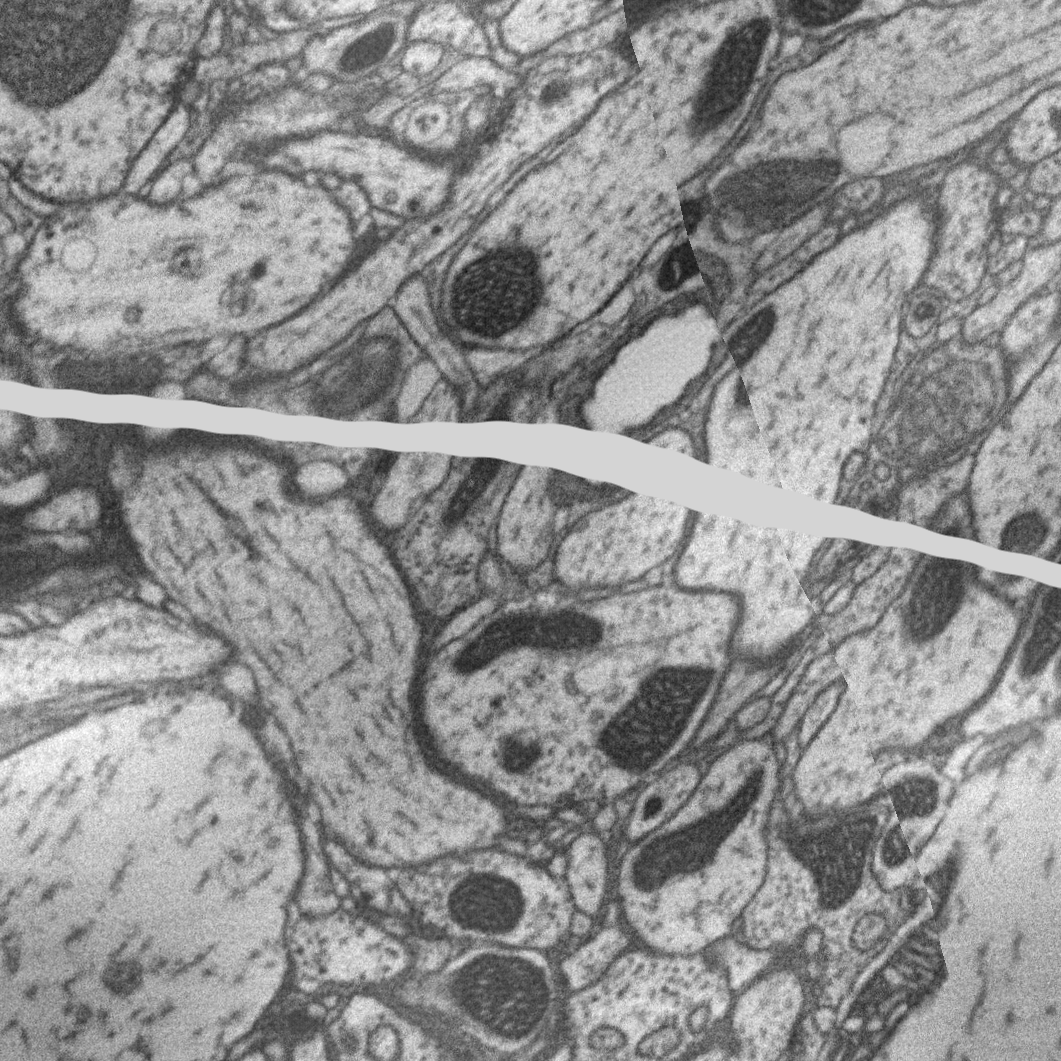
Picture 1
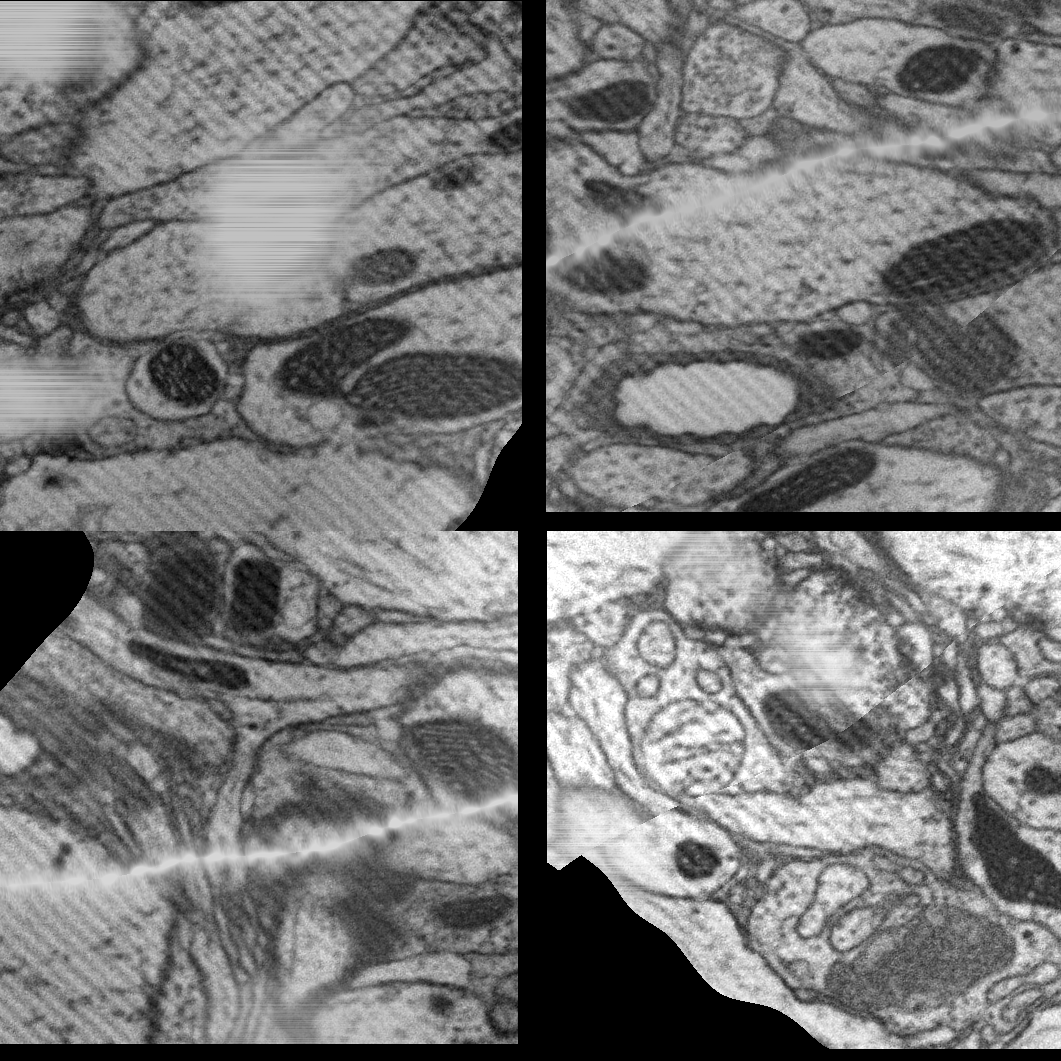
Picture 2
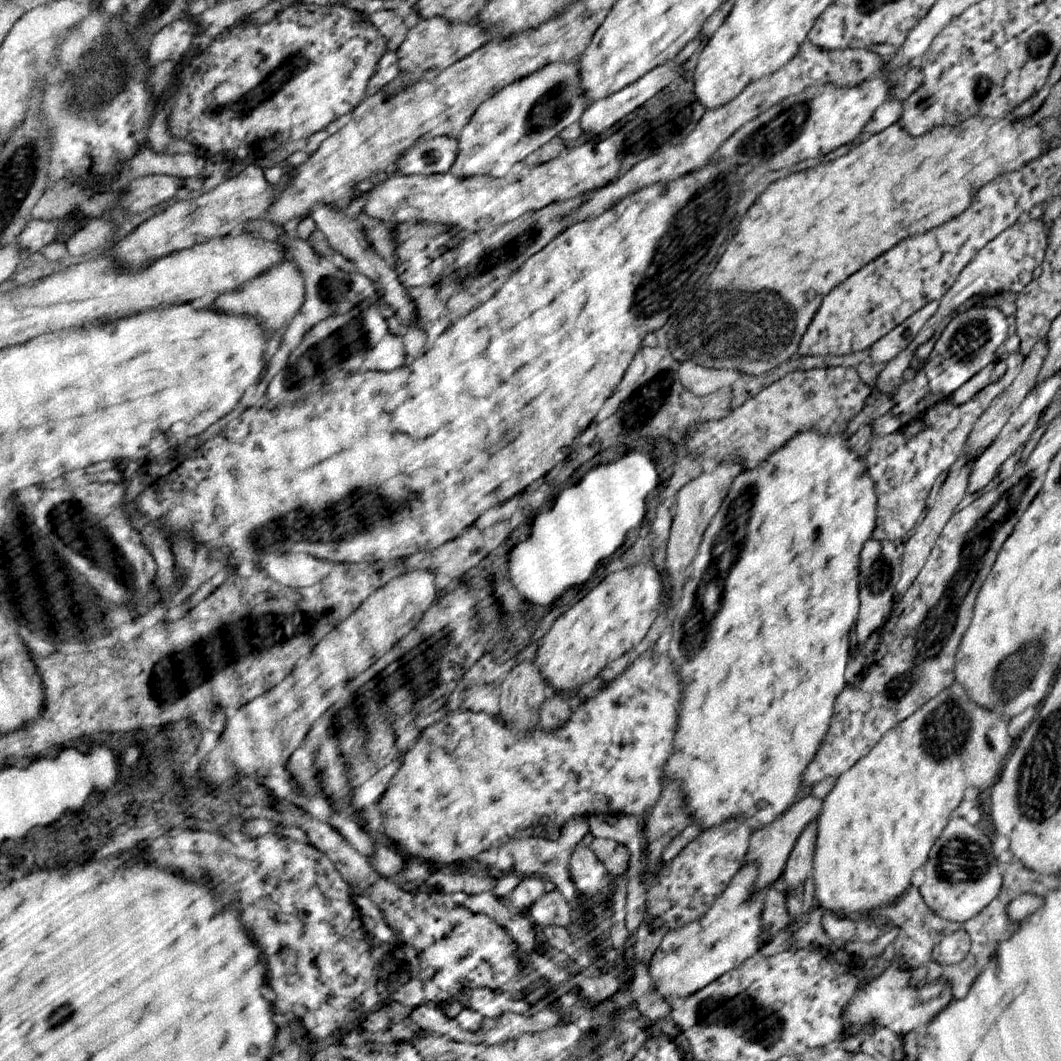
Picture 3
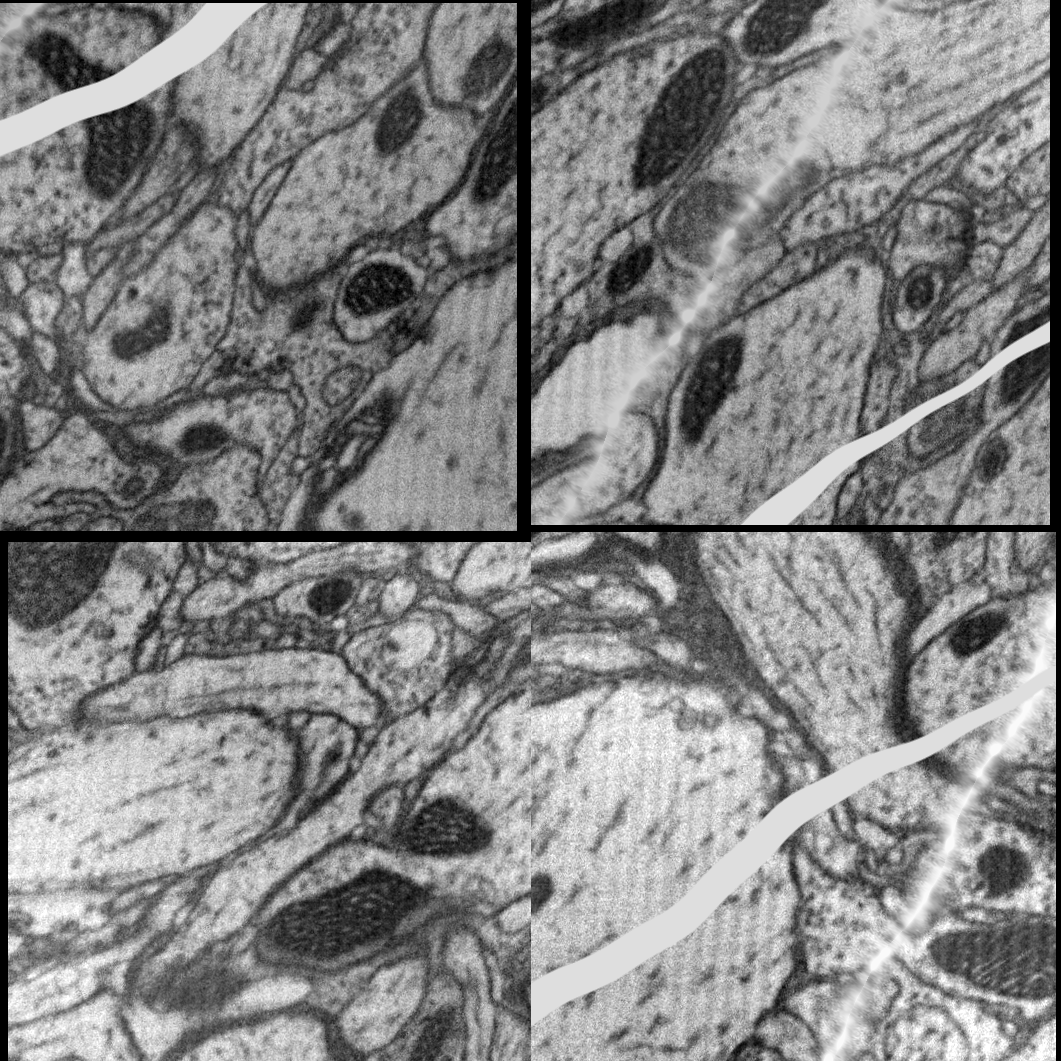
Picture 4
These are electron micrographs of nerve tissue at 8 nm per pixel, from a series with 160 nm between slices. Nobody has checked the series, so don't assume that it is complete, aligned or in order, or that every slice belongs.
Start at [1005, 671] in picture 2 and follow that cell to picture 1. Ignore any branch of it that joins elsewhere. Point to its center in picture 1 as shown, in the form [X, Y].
[586, 869]

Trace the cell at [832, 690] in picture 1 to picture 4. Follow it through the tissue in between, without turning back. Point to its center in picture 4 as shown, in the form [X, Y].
[260, 202]

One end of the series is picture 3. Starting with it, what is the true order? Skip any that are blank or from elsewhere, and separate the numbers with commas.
3, 2, 4, 1

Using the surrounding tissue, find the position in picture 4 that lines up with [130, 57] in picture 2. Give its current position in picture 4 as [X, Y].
[116, 49]

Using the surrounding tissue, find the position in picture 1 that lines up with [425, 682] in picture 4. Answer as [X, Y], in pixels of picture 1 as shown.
[443, 158]

